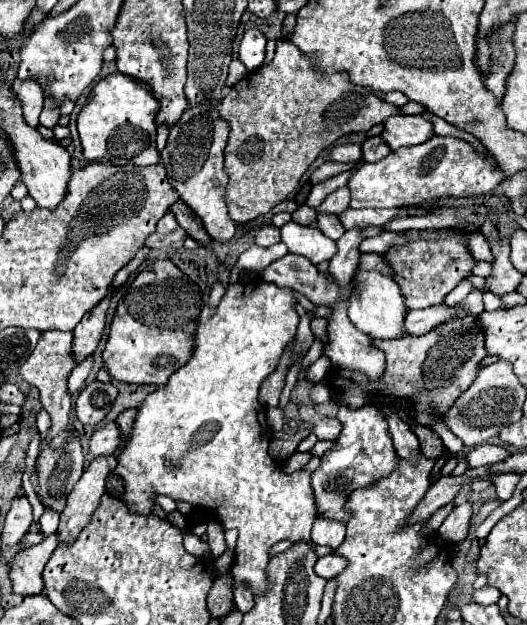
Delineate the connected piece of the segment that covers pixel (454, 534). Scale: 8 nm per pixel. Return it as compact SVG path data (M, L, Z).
M472 504L454 506L454 510L450 512L450 516L438 528L438 536L442 536L444 542L450 542L450 544L462 542L468 536L470 514L472 514Z

